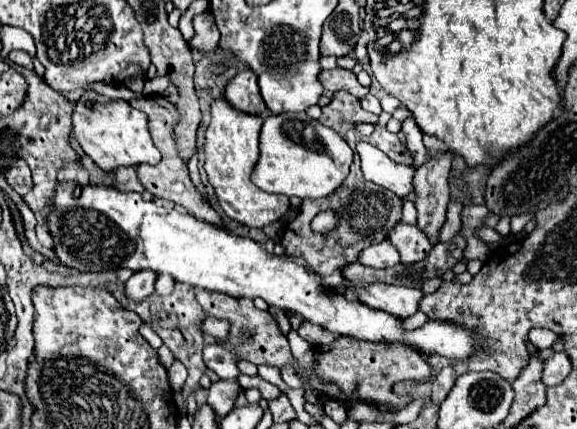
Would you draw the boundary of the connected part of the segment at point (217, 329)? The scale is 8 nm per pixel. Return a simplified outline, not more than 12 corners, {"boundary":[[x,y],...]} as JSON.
{"boundary":[[217,318],[203,320],[203,332],[209,340],[225,340],[229,324]]}

